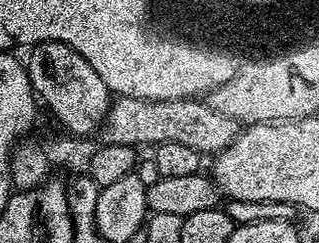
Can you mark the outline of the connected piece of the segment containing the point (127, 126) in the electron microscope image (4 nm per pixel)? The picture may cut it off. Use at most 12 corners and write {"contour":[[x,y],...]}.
{"contour":[[118,96],[104,144],[181,143],[202,155],[233,144],[238,122],[201,99]]}

